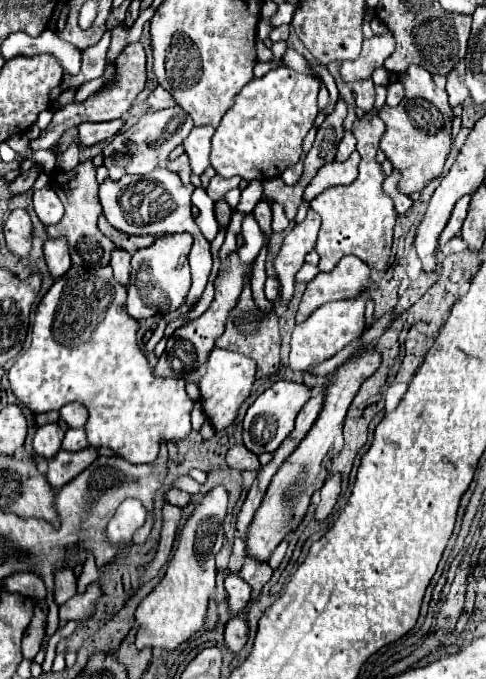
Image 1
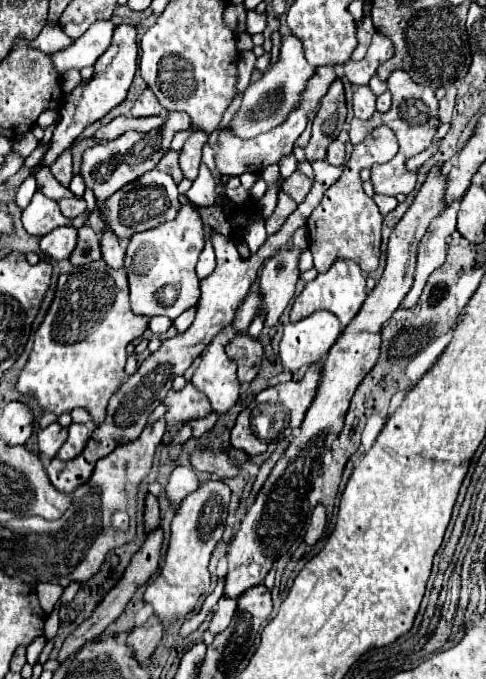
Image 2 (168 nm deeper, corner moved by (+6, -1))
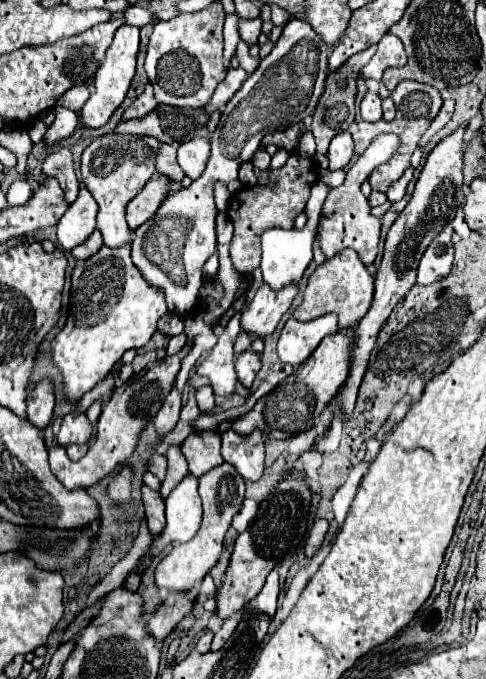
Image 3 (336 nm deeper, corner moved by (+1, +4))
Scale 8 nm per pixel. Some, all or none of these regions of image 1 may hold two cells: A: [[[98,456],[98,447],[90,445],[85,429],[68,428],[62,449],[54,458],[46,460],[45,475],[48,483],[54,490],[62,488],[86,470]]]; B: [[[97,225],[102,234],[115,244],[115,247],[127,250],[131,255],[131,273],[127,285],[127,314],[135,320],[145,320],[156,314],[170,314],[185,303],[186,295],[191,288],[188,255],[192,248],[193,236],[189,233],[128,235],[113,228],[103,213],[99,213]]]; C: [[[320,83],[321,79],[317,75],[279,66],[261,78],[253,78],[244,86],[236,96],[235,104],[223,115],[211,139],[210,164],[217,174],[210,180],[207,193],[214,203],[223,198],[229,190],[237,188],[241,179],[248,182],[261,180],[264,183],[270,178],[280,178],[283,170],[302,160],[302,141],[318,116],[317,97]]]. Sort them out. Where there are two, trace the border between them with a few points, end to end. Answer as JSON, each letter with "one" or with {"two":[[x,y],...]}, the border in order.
{"A":{"two":[[90,446],[77,451],[62,449]]},"B":{"two":[[157,235],[152,243],[145,247],[140,247],[130,254]]},"C":{"two":[[217,174],[224,177],[237,175],[240,179]]}}

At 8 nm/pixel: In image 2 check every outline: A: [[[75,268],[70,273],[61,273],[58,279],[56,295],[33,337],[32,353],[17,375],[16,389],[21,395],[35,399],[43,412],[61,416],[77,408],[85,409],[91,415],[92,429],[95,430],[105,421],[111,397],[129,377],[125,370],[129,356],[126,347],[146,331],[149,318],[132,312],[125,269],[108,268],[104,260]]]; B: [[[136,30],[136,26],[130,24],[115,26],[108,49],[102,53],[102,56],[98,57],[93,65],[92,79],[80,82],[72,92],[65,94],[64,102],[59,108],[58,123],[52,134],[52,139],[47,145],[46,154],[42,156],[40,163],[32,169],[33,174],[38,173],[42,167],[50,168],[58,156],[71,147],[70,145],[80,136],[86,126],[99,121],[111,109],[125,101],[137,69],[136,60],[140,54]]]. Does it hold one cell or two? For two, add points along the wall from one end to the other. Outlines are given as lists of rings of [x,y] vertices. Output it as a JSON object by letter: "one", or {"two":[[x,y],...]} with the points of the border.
{"A":"one","B":"one"}

